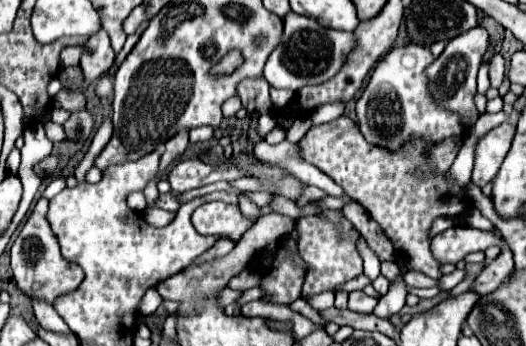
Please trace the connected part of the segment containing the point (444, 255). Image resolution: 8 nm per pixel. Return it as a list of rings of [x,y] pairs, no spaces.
[[[452,226],[432,238],[430,250],[436,262],[456,264],[464,260],[464,256],[468,256],[470,252],[484,252],[494,244],[498,244],[500,248],[506,246],[502,236],[494,232],[476,230],[470,226]]]

